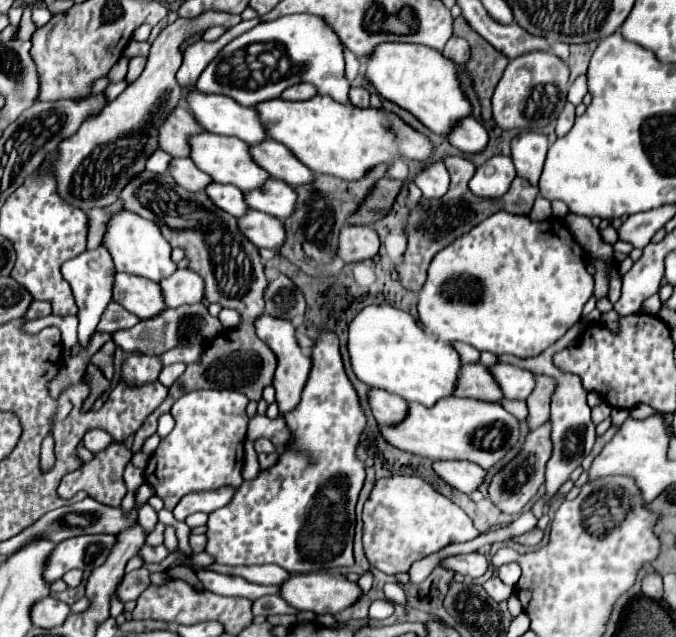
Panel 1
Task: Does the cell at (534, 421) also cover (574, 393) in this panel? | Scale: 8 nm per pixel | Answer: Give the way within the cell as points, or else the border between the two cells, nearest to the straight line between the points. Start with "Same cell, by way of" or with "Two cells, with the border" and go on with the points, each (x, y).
Two cells, with the border (533, 373), (551, 375), (551, 377), (554, 377), (556, 379), (557, 388), (556, 391), (553, 393), (551, 399), (551, 414), (549, 417), (549, 421)

